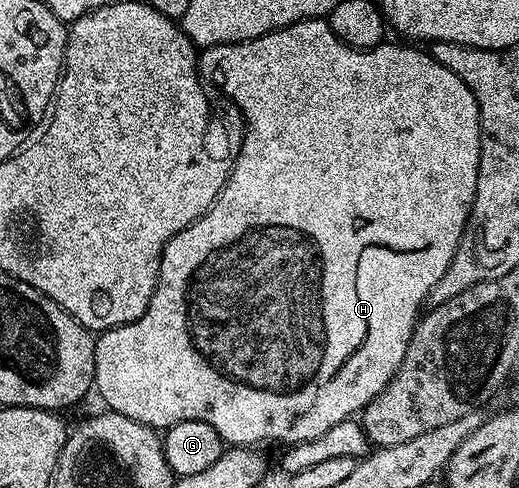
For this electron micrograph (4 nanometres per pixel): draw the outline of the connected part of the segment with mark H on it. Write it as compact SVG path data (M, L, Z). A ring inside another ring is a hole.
M308 19L308 20L305 20L305 21L297 21L297 22L295 22L295 24L294 24L294 25L289 25L289 26L287 26L287 28L285 28L285 29L274 29L274 30L273 30L273 31L272 31L272 32L271 32L271 33L266 33L266 34L265 34L265 35L261 35L261 36L260 36L260 37L258 37L258 38L257 38L257 39L249 39L249 40L248 40L248 41L238 41L238 42L237 42L237 43L233 43L233 44L232 44L232 45L208 45L208 46L206 46L206 48L204 48L204 49L203 49L203 50L202 50L202 52L200 52L200 53L199 53L199 54L198 54L198 58L199 58L199 71L200 71L200 74L202 74L202 76L203 76L203 77L204 77L204 78L206 78L206 80L207 80L207 81L208 81L208 82L210 82L210 81L209 81L209 80L211 80L211 81L212 81L212 83L213 83L213 84L215 84L215 85L216 85L216 87L217 87L217 88L219 88L219 89L220 89L220 91L221 91L221 92L223 92L223 93L220 93L220 94L222 94L222 96L223 96L223 97L224 97L224 98L227 98L227 99L230 99L230 100L232 100L232 101L234 101L234 102L235 102L235 105L236 105L236 106L237 106L237 108L238 108L238 109L239 109L239 114L241 114L241 115L242 115L242 117L243 117L243 142L242 142L242 143L241 143L241 147L240 147L240 148L239 148L239 154L238 154L238 155L237 155L237 159L236 159L236 160L235 160L235 165L234 165L234 166L233 166L233 168L232 168L232 169L231 169L231 174L230 174L230 175L228 175L228 176L227 176L227 181L226 181L226 183L224 183L224 184L223 184L223 189L222 189L222 190L221 190L221 191L220 191L220 192L219 192L219 194L218 194L218 195L217 195L217 199L216 199L216 200L215 200L215 202L214 202L214 203L213 203L213 204L212 204L212 205L211 205L211 206L209 206L209 207L208 207L208 209L207 209L207 211L206 211L206 213L204 213L204 214L203 214L203 216L202 216L202 217L200 217L200 218L199 218L199 220L197 220L197 221L195 221L195 222L193 222L193 223L192 223L192 224L191 224L191 226L190 226L190 227L188 227L188 228L187 228L187 229L183 229L183 230L181 230L181 232L180 232L180 233L178 233L178 234L177 234L177 235L173 235L173 239L169 239L169 243L168 243L168 244L167 244L167 246L166 246L166 247L165 247L165 251L164 251L164 252L163 252L163 258L162 258L162 259L161 259L161 263L160 263L160 264L159 264L159 278L158 278L158 279L157 279L157 283L156 283L156 284L155 284L155 290L154 290L154 291L153 291L153 295L152 295L152 296L151 296L151 298L150 298L150 299L149 299L149 303L148 303L148 304L147 304L147 309L146 309L146 310L145 310L145 312L143 312L143 314L141 314L141 316L140 316L140 317L139 317L139 318L137 318L137 320L135 320L135 321L134 321L134 322L133 322L133 323L129 323L129 324L128 324L128 325L118 325L118 326L117 326L117 328L115 328L115 329L104 329L104 330L102 330L102 332L100 332L100 333L99 333L99 334L98 334L98 336L96 336L96 337L95 337L95 383L94 383L94 386L93 386L93 389L94 389L94 392L95 392L95 393L96 393L96 394L97 394L97 393L98 393L98 392L99 392L99 393L100 393L100 395L101 395L101 396L103 396L103 401L104 401L104 403L105 403L105 404L107 404L107 405L104 405L104 406L106 406L106 408L107 408L107 409L108 409L108 410L110 410L110 412L112 412L112 413L120 413L120 414L121 414L121 415L125 415L125 416L126 416L126 417L128 417L128 418L129 418L129 419L137 419L137 423L145 423L145 424L146 424L146 425L149 425L149 426L151 426L151 428L152 428L152 429L154 429L154 430L156 430L156 431L166 431L166 430L168 430L168 429L170 429L170 428L171 428L171 426L172 426L172 425L176 425L176 424L177 424L177 423L181 423L181 422L182 422L182 421L200 421L200 422L201 422L201 423L209 423L209 427L213 427L213 428L214 428L214 429L215 429L215 430L216 430L216 431L217 431L217 435L221 435L221 439L222 439L222 440L223 440L223 442L224 442L224 443L226 443L226 444L227 444L227 445L228 445L228 446L231 446L231 447L263 447L263 444L267 444L267 445L271 445L271 444L273 444L273 443L274 443L274 441L280 441L280 443L281 443L281 444L280 444L280 446L283 446L283 447L290 447L290 446L292 446L292 445L296 445L296 444L297 444L297 443L301 443L301 442L302 442L302 441L308 441L308 440L309 440L309 439L317 439L317 435L325 435L325 431L329 431L329 427L337 427L337 423L341 423L341 422L342 422L342 421L346 421L346 420L348 420L348 419L351 419L351 418L354 418L354 417L355 417L355 416L356 416L356 414L358 414L358 413L359 413L359 412L360 412L360 411L362 411L362 410L363 410L363 409L364 409L364 408L365 408L365 406L367 406L367 405L368 405L368 404L369 404L369 402L370 402L370 401L371 401L371 400L373 400L373 398L374 398L374 397L376 397L376 396L377 396L377 395L378 395L378 393L379 393L379 392L381 392L381 391L382 391L382 390L383 390L383 388L384 388L384 387L386 387L386 386L387 386L387 384L388 384L388 383L389 383L389 379L393 379L393 378L394 378L394 377L395 377L395 373L396 373L396 372L397 372L397 370L399 370L399 365L400 365L400 363L401 363L401 362L403 362L403 360L404 360L404 359L405 359L405 351L406 351L406 350L407 350L407 348L408 348L408 347L409 347L409 339L410 339L410 338L411 338L411 336L412 336L412 335L413 335L413 331L414 331L414 330L415 330L415 326L416 326L416 324L417 324L417 322L418 322L418 320L419 320L419 318L420 318L420 316L421 316L421 310L422 310L422 309L423 309L423 308L424 308L424 305L425 305L425 302L426 302L426 299L427 299L427 296L428 296L428 295L429 295L429 291L433 291L433 287L434 287L434 286L435 286L435 285L436 285L436 283L438 283L438 281L439 281L439 280L440 280L440 279L442 279L442 277L443 277L443 276L444 276L444 275L445 275L445 271L446 271L446 270L447 270L447 268L448 268L448 267L449 267L449 263L450 263L450 262L451 262L451 260L452 260L452 259L453 259L453 255L454 255L454 254L455 254L455 248L457 248L457 246L459 246L459 240L460 240L460 239L461 239L461 235L462 235L462 234L463 234L463 232L464 232L464 231L465 231L465 227L466 227L466 226L467 226L467 214L468 214L468 213L470 213L470 211L471 211L471 208L472 208L472 207L473 207L473 199L474 199L474 198L475 198L475 192L476 192L476 191L477 191L477 175L478 175L478 174L479 174L479 108L478 108L478 107L477 107L477 103L476 103L476 102L475 102L475 100L474 100L474 99L473 99L473 95L472 95L472 94L471 94L471 92L470 92L470 91L469 91L469 87L465 87L465 83L461 83L461 79L457 79L457 75L453 75L453 71L449 71L449 67L445 67L445 66L444 66L444 65L442 65L442 64L441 64L441 63L437 63L437 59L436 59L436 58L435 58L435 57L432 57L432 56L431 56L431 54L430 54L430 52L427 52L427 51L424 51L424 50L423 50L423 53L422 53L422 51L421 51L421 50L419 50L419 49L422 49L422 48L419 48L419 47L416 47L416 46L415 46L415 45L414 45L414 44L411 44L411 43L403 43L403 44L407 44L407 45L390 45L390 43L384 43L384 44L381 44L381 45L378 45L378 46L377 46L377 47L373 47L373 48L372 48L372 49L354 49L354 48L353 48L353 47L349 47L349 46L348 46L348 45L347 45L347 44L345 44L345 43L344 43L344 42L343 42L343 41L342 41L342 40L341 40L341 39L337 39L337 35L336 35L336 34L335 34L335 32L334 32L334 31L333 31L333 30L331 30L331 27L330 27L330 24L328 24L328 22L327 22L327 21L326 21L326 20L323 20L323 19Z

